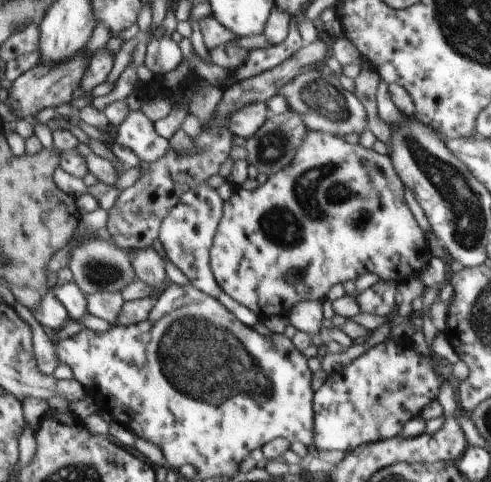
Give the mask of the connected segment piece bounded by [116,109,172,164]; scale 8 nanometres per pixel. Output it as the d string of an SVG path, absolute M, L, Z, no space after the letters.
M141 109L130 112L128 120L119 126L116 142L137 152L148 164L162 160L172 146Z

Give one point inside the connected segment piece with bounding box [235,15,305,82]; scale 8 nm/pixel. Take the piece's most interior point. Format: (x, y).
(261, 60)

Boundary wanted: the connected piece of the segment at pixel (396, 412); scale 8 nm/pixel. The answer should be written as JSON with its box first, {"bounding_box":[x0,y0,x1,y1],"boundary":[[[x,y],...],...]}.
{"bounding_box":[316,339,446,452],"boundary":[[[386,339],[370,348],[366,353],[346,365],[342,371],[333,373],[316,393],[316,448],[320,450],[343,450],[354,452],[360,445],[368,445],[394,438],[400,434],[402,426],[420,414],[420,410],[438,398],[438,392],[446,378],[434,372],[438,366],[436,356],[420,356],[406,344],[398,344],[398,340]]]}

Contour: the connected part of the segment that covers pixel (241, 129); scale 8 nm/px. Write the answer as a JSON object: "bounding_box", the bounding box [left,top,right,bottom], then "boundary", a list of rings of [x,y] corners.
{"bounding_box":[228,103,270,139],"boundary":[[[266,103],[250,104],[244,110],[230,116],[230,122],[228,122],[230,126],[228,128],[236,136],[249,139],[257,136],[258,132],[269,121],[270,116],[269,106]]]}

